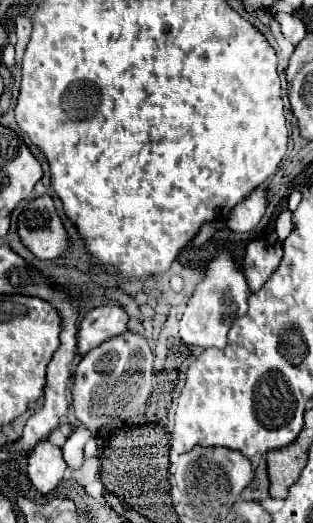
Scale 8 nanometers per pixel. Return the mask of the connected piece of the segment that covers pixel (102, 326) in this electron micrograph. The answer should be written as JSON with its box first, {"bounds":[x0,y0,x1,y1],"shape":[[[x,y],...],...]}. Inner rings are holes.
{"bounds":[77,304,129,356],"shape":[[[107,304],[107,306],[99,306],[99,308],[89,310],[85,314],[85,318],[81,320],[81,326],[77,332],[79,334],[77,354],[85,356],[89,350],[97,348],[105,340],[125,332],[127,320],[129,318],[127,318],[125,310],[115,304]]]}

